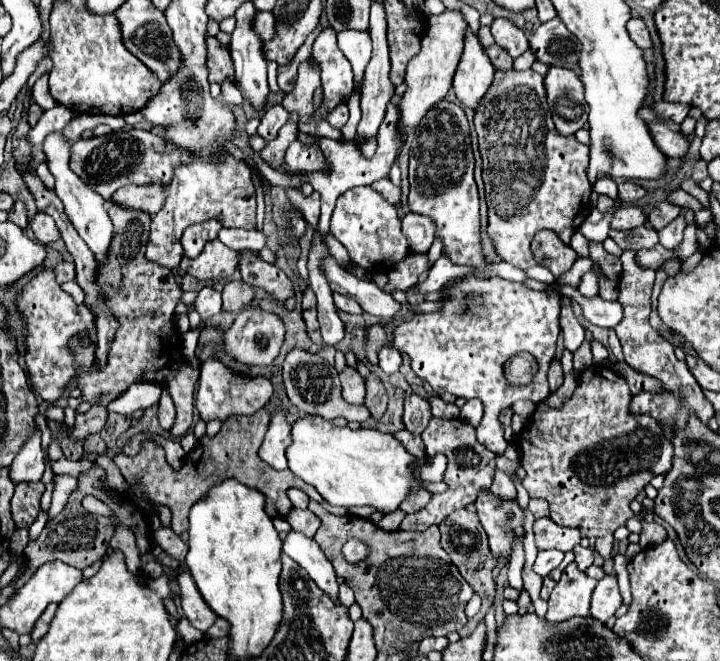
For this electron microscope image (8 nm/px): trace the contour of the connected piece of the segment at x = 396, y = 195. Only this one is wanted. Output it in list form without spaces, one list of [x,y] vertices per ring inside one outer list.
[[[381,179],[379,183],[373,183],[373,189],[377,189],[389,203],[399,203],[399,199],[401,199],[401,189],[399,187],[395,187],[389,179]]]

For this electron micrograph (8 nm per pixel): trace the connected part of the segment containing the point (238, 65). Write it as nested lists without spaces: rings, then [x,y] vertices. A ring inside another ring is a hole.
[[[251,1],[243,3],[235,17],[237,17],[237,27],[231,35],[231,43],[229,43],[229,51],[235,63],[235,85],[243,95],[243,101],[247,101],[257,113],[263,113],[267,109],[269,103],[269,87],[267,87],[267,63],[265,57],[261,55],[261,37],[257,37],[255,31],[251,31],[251,27],[247,25],[249,19],[253,19],[255,15],[255,7]]]

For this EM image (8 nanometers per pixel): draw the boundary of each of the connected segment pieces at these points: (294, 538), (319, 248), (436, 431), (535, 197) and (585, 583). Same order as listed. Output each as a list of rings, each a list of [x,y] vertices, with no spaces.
[[[291,529],[283,539],[283,553],[295,559],[327,595],[331,595],[335,601],[339,599],[339,585],[333,565],[313,539]]]
[[[315,235],[313,255],[309,255],[309,281],[311,281],[311,289],[317,295],[317,311],[319,311],[323,341],[325,345],[337,345],[345,335],[345,325],[333,303],[333,293],[329,291],[329,283],[325,283],[325,275],[321,275],[321,267],[317,267],[317,263],[321,263],[319,255],[329,255],[329,251],[323,245],[323,239]]]
[[[433,417],[429,421],[429,427],[423,431],[421,437],[423,437],[427,455],[435,457],[437,453],[443,453],[449,461],[447,471],[443,475],[443,481],[447,483],[447,491],[431,495],[431,501],[421,511],[417,511],[413,515],[407,515],[399,525],[401,531],[425,531],[427,527],[431,527],[435,523],[441,523],[449,513],[453,513],[457,509],[465,509],[467,505],[471,505],[477,499],[477,495],[481,491],[489,489],[491,483],[493,483],[495,455],[477,441],[473,425],[469,425],[461,419],[445,421],[445,419]]]
[[[533,69],[495,73],[493,85],[481,101],[481,107],[475,111],[475,129],[479,135],[485,199],[489,205],[487,233],[491,235],[497,253],[507,263],[523,269],[531,279],[539,281],[539,273],[533,273],[535,261],[529,249],[533,235],[541,229],[549,229],[557,233],[561,241],[571,241],[571,235],[591,213],[591,183],[585,171],[585,163],[589,163],[589,147],[581,145],[573,135],[559,135],[553,125],[549,131],[549,107],[545,101],[543,77]]]
[[[571,563],[559,583],[555,585],[549,597],[549,611],[547,619],[551,623],[561,623],[571,617],[587,617],[589,615],[589,601],[597,581],[587,577],[585,573],[577,571],[577,565]]]

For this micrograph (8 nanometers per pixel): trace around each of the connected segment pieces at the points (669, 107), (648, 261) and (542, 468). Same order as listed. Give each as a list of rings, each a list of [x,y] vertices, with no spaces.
[[[659,101],[653,105],[653,109],[659,113],[659,115],[665,115],[667,119],[673,119],[677,123],[683,123],[683,119],[689,115],[689,105],[685,103],[667,103],[667,101]]]
[[[655,245],[653,249],[641,249],[637,251],[637,263],[641,267],[651,267],[651,269],[659,269],[667,259],[677,259],[677,255],[669,249],[665,249],[663,245]]]
[[[591,365],[579,375],[577,389],[559,409],[541,401],[517,437],[521,447],[521,465],[527,471],[523,487],[527,489],[529,497],[543,497],[551,507],[549,517],[557,525],[575,527],[587,539],[595,537],[595,549],[604,559],[604,556],[611,557],[615,529],[625,525],[627,519],[635,517],[629,503],[655,475],[669,473],[673,461],[671,439],[667,439],[665,431],[661,431],[653,417],[627,415],[629,399],[631,391],[615,371],[603,365]]]

